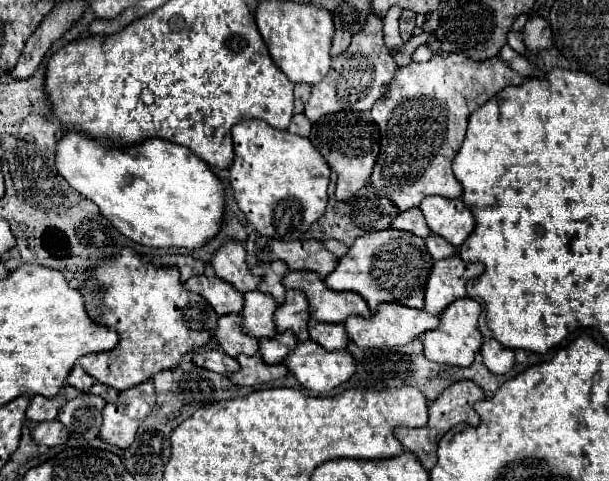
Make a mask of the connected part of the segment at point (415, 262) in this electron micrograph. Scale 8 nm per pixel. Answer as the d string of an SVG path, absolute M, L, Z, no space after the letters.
M383 229L371 231L359 237L349 253L339 259L335 271L325 279L327 287L333 291L353 291L359 293L367 303L371 313L375 313L381 303L399 303L405 307L423 309L425 285L433 269L433 259L427 253L425 239L415 237L407 231Z

